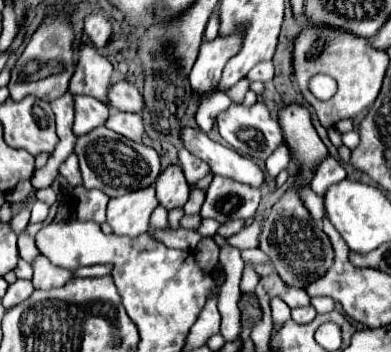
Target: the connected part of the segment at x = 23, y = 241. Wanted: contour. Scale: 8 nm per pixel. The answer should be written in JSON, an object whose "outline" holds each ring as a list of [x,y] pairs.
{"outline":[[[22,232],[18,236],[18,250],[26,262],[32,262],[32,258],[36,258],[36,254],[38,254],[38,248],[34,244],[34,236],[30,236],[28,232]]]}

